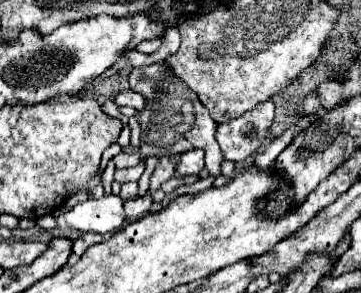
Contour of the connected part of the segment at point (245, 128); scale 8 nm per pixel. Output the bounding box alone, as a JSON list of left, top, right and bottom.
[217,100,275,162]

